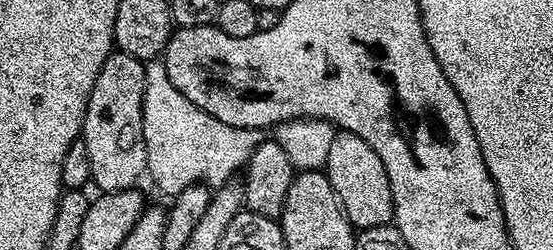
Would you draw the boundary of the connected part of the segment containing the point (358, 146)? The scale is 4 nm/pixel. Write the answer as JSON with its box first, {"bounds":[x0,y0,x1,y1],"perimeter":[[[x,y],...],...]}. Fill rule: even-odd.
{"bounds":[324,130,393,228],"perimeter":[[[339,130],[328,149],[328,161],[324,170],[348,221],[354,228],[384,227],[393,220],[392,185],[388,181],[384,161],[376,157],[376,149],[372,149],[368,141],[360,141],[360,137]]]}

